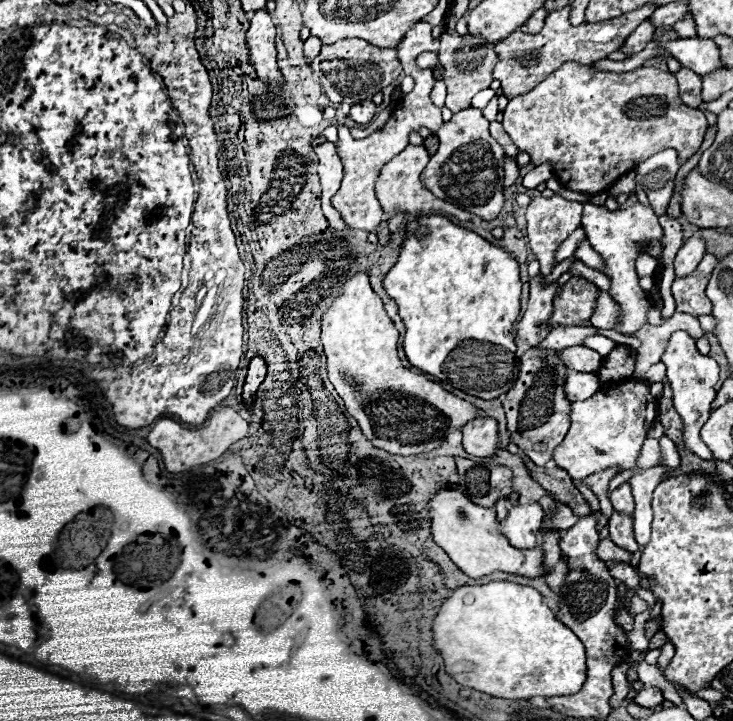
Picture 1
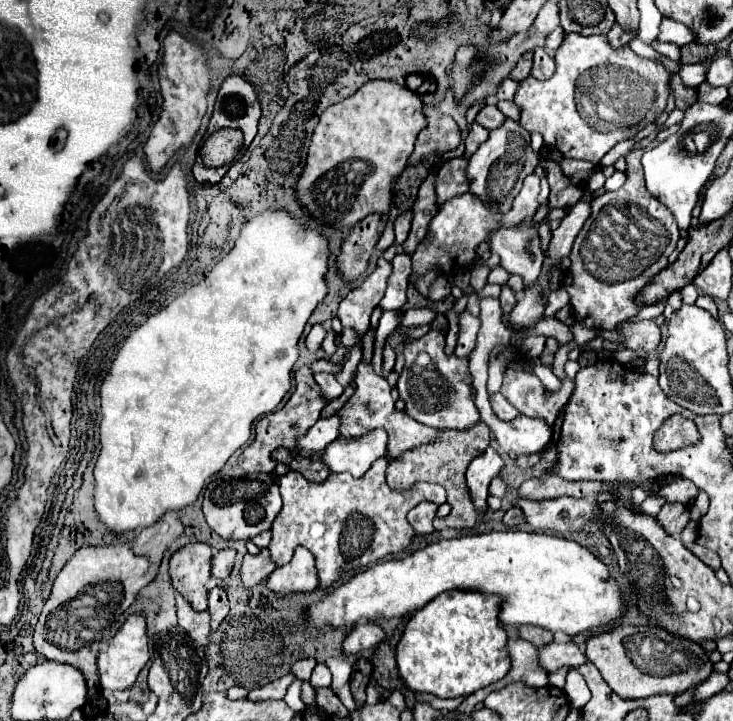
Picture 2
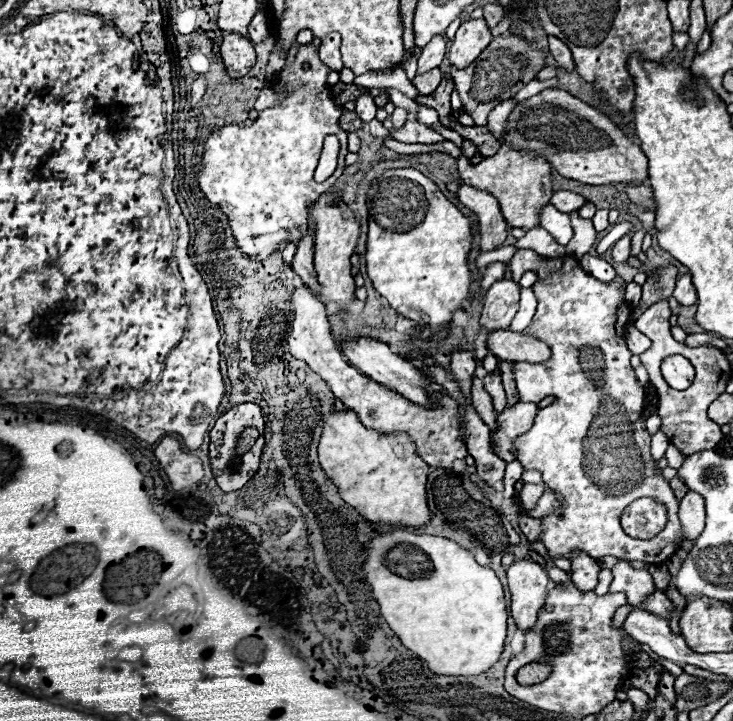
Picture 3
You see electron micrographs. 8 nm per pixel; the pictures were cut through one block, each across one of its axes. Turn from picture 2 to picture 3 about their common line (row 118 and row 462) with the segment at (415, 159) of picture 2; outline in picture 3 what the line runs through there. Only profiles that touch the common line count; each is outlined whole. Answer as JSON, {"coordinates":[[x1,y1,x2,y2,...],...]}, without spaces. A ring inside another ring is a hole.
{"coordinates":[[302,284,294,290,292,296,294,304,294,322,292,322,292,334,288,338,290,354,298,360,308,362,308,366,330,386,334,396,348,408,358,414,364,426,380,430,380,432,398,432,404,430,418,448,418,454,422,460,428,462,428,466,434,468,450,468,454,460,466,458,466,444,460,440,460,415,458,403,446,394,432,392,430,402,432,408,424,408,420,404,410,402,402,394,388,390,386,386,370,380,368,376,360,374,356,368,352,368,342,352,336,348,336,342,330,332,330,324,326,320,326,308,324,304]]}

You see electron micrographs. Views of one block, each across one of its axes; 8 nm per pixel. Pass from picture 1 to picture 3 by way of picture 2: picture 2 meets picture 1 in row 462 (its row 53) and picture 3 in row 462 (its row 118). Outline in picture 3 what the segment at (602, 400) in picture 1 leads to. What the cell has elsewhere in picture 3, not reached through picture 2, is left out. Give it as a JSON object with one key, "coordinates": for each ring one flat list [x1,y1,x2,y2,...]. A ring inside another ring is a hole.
{"coordinates":[[516,250,516,254,506,264,512,278,518,282,524,272,534,270,538,280,534,292,538,298,536,314,524,334,540,338,550,348,550,358,538,364,516,364,514,378,518,384,518,396,526,402,540,402,548,396,554,396,554,402,540,410,534,426,516,440,518,462,524,470,540,470,544,482,552,492,560,496,560,506,548,516,538,518,542,524,542,542,552,558,572,558,574,550,584,552,590,558,616,556,622,560,640,560,644,564,666,562,678,546,684,542,678,522,678,500,670,484,662,478,662,472,656,468,656,462,650,456,650,436,646,432,646,414,644,414,644,392,638,386,634,370,630,368,630,350,626,348,626,326,630,322,630,304,624,300,626,282,616,276,612,284,604,284,590,274,586,274,578,260,570,256,560,258,540,258,534,250],[638,498,658,498,666,506,668,522,664,530,650,538,640,540,628,536,620,526,620,516,630,502]]}

